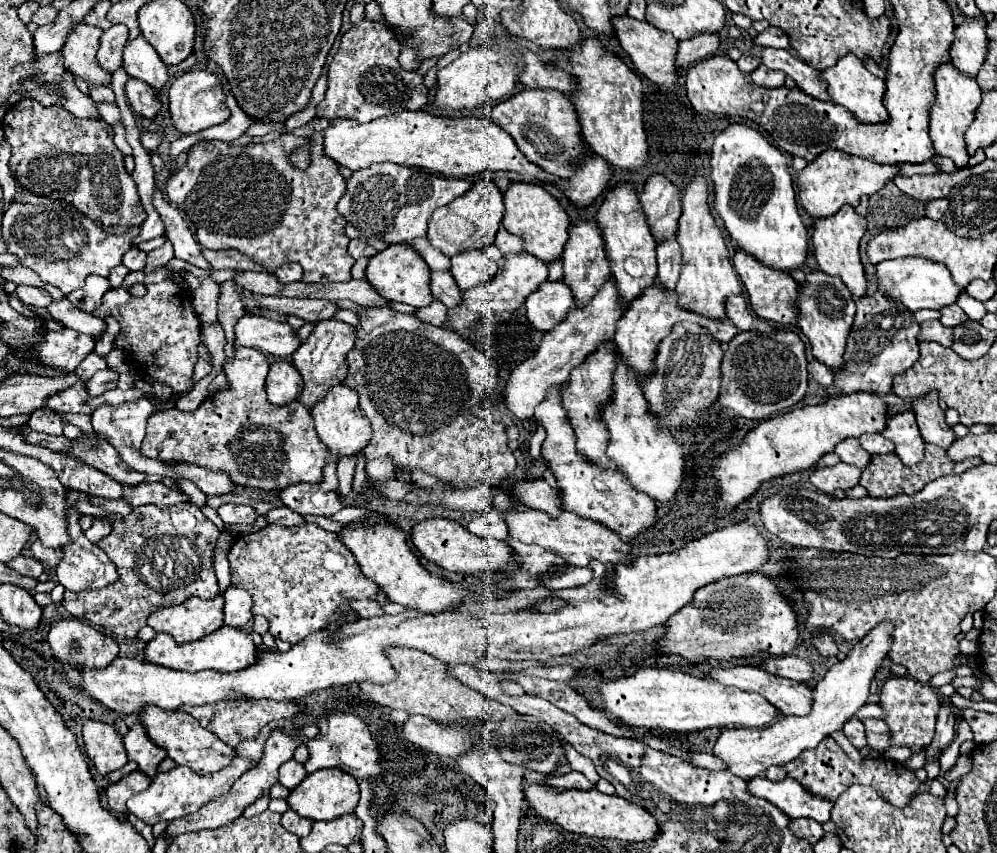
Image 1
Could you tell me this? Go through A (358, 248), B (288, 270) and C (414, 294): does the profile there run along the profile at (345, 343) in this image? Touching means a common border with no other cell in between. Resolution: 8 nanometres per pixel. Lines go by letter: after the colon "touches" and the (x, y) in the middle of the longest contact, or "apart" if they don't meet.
A: apart
B: apart
C: apart

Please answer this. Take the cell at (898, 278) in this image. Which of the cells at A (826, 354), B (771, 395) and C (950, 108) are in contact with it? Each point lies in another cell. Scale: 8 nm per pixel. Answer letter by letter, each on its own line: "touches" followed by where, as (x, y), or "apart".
A: apart
B: apart
C: apart

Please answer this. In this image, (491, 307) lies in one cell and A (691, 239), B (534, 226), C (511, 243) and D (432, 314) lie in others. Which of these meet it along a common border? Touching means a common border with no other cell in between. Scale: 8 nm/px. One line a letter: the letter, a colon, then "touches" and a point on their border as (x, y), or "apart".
A: apart
B: touches (535, 256)
C: touches (513, 254)
D: touches (446, 316)

